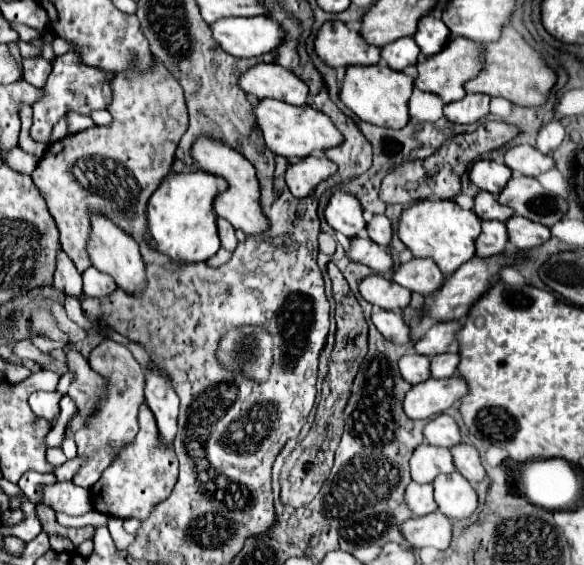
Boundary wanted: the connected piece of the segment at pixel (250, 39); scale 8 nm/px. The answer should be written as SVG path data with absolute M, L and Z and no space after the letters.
M226 17L210 25L212 39L234 57L258 57L278 47L282 29L270 17Z

